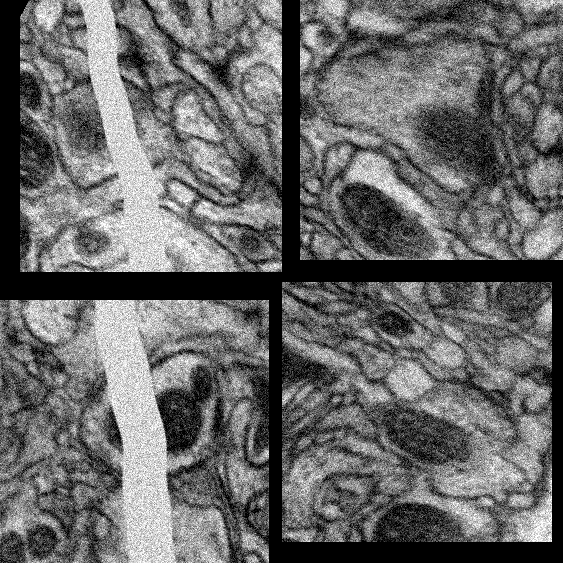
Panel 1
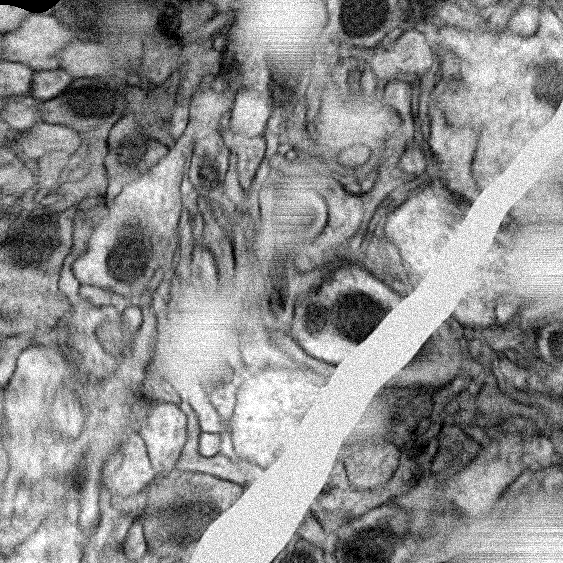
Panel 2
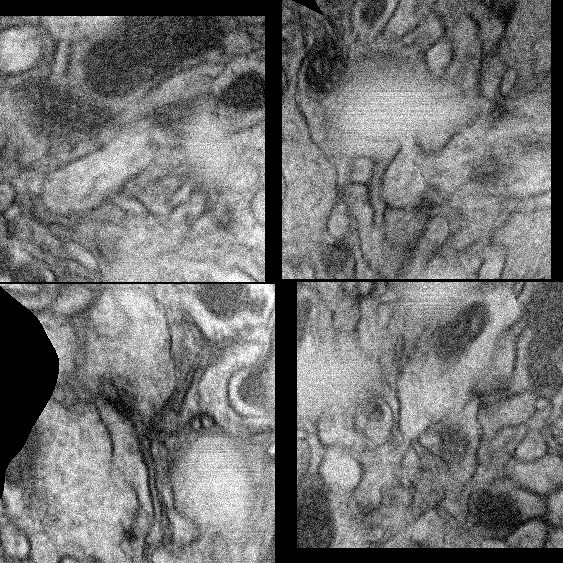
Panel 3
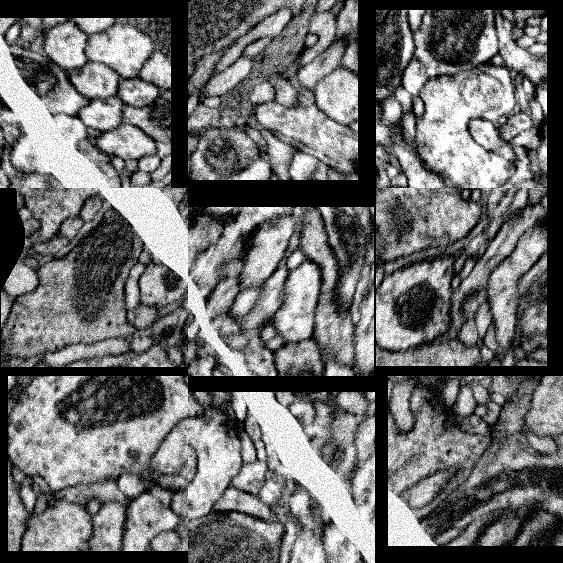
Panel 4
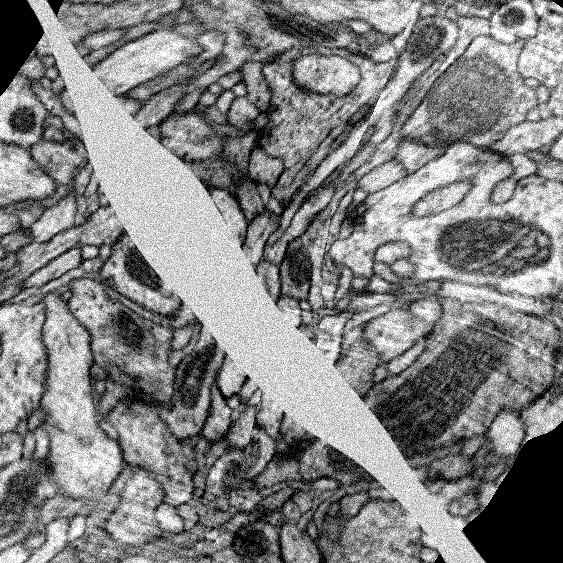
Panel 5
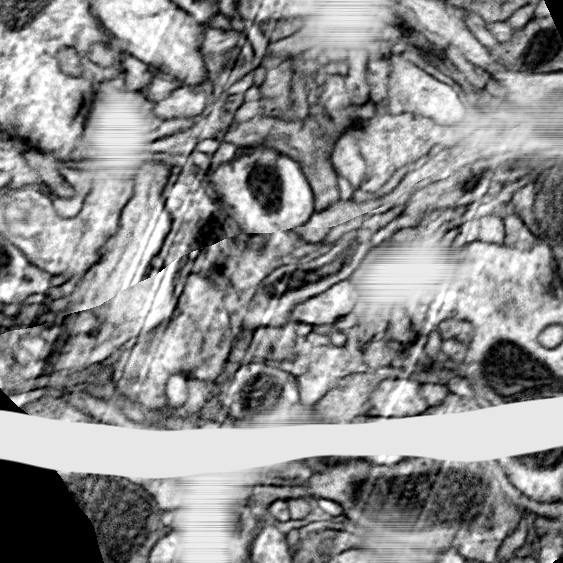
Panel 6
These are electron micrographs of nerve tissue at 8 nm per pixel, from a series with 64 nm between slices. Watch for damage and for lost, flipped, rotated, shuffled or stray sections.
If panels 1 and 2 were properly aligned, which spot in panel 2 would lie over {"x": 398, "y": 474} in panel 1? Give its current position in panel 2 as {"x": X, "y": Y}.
{"x": 322, "y": 56}

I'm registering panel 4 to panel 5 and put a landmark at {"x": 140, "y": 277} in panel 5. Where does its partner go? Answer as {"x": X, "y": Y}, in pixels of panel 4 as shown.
{"x": 411, "y": 291}

